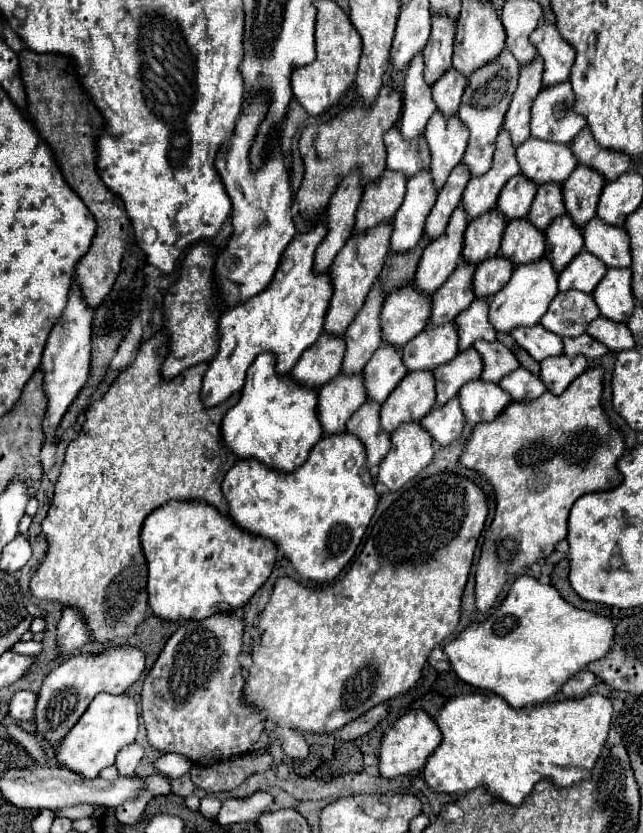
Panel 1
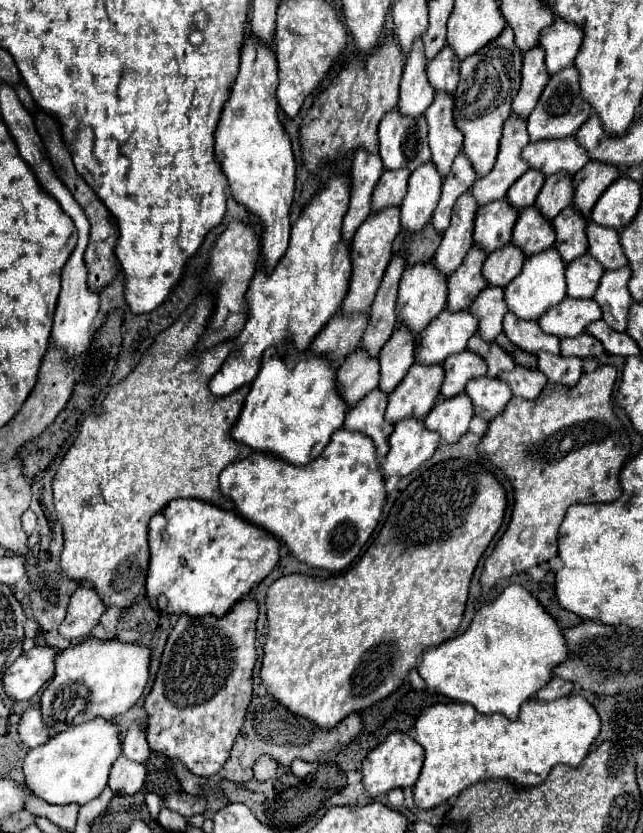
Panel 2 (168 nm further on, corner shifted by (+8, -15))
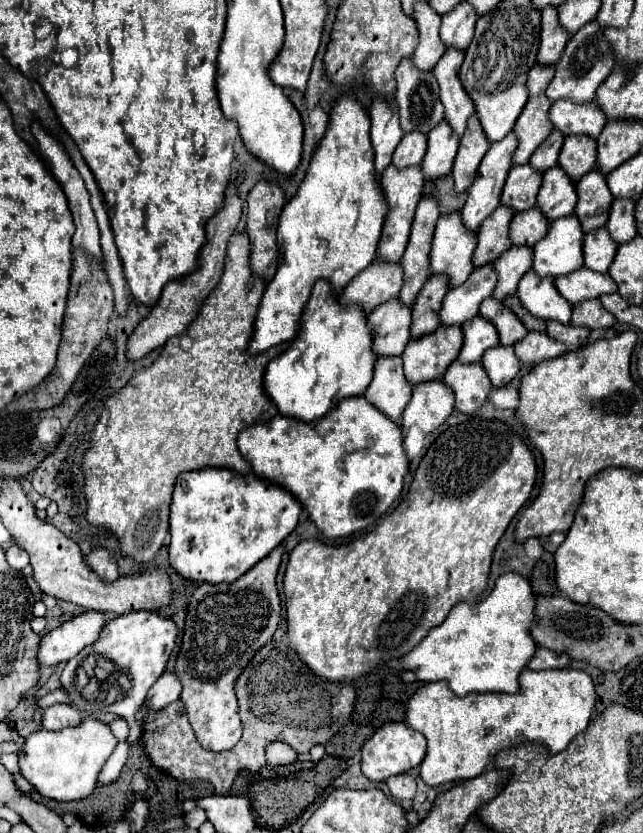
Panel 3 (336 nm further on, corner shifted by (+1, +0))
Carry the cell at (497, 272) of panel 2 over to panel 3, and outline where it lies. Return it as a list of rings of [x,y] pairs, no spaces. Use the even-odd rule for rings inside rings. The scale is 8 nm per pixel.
[[[532,207],[524,213],[516,213],[512,223],[510,223],[510,241],[512,245],[520,247],[534,247],[548,231],[548,221],[544,219],[544,215]]]

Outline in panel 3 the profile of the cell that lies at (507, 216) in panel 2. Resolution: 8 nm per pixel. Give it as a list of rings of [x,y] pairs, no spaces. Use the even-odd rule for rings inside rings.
[[[528,163],[512,167],[500,195],[500,205],[512,207],[514,213],[532,209],[536,205],[536,193],[540,189],[540,181],[542,173],[534,171]]]

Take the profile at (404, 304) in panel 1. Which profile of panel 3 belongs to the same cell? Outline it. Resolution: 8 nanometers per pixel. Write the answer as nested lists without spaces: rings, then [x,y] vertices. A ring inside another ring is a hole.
[[[452,213],[452,215],[444,215],[438,219],[438,225],[434,229],[434,237],[432,237],[432,247],[430,247],[430,275],[446,275],[448,277],[448,287],[456,287],[462,285],[468,275],[472,273],[472,251],[476,247],[476,233],[468,231],[462,221],[460,221],[460,213]]]

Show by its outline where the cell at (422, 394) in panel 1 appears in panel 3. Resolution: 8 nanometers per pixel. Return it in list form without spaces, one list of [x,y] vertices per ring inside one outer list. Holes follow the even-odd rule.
[[[442,329],[410,341],[402,353],[406,381],[414,387],[420,383],[442,379],[448,365],[458,357],[462,347],[462,329]]]

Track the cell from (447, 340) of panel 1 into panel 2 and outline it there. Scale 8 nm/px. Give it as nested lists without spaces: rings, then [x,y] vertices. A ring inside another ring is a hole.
[[[445,308],[421,332],[415,360],[421,364],[441,364],[447,356],[467,348],[469,336],[477,332],[477,316],[469,310],[451,312]]]

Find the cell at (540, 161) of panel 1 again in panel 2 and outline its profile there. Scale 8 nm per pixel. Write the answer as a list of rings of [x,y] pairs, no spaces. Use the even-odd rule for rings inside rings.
[[[567,136],[563,140],[529,142],[523,150],[523,158],[529,162],[529,166],[541,170],[545,176],[561,170],[575,174],[589,162],[589,154],[585,148],[581,148],[575,136]]]

